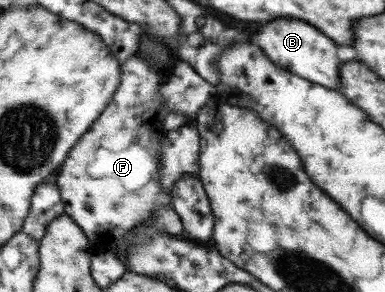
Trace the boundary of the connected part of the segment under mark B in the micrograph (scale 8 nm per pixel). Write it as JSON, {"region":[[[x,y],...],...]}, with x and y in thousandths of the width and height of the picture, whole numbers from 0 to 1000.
{"region":[[[714,65],[683,86],[660,130],[686,168],[686,182],[722,226],[813,284],[883,312],[881,223],[891,212],[875,188],[875,147],[855,134],[844,113],[834,113],[823,92],[777,65]]]}

